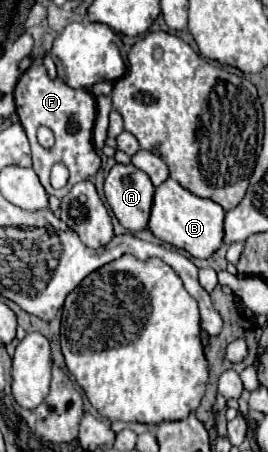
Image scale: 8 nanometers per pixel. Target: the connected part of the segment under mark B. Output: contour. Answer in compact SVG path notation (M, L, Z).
M168 178L164 184L156 188L148 228L162 242L186 250L194 258L210 258L224 244L224 214L226 212L220 204L194 196L192 192L182 188L176 180Z

